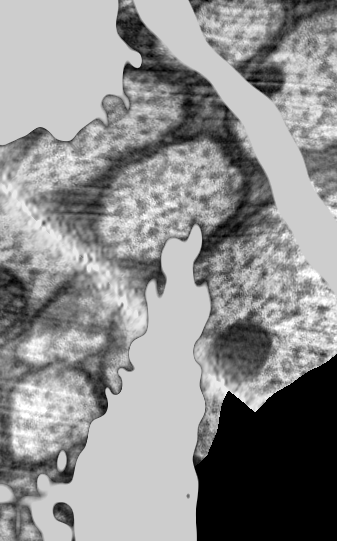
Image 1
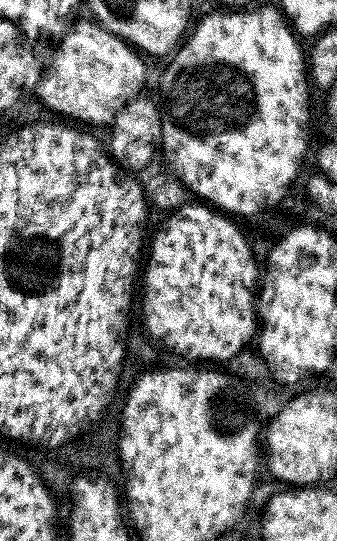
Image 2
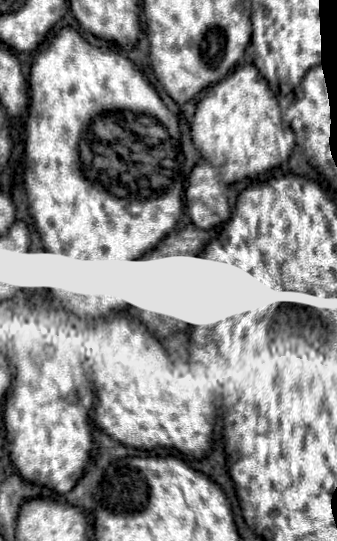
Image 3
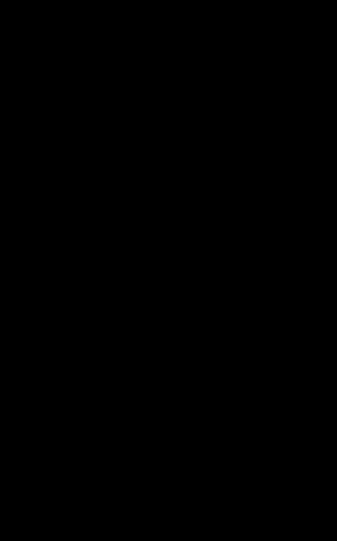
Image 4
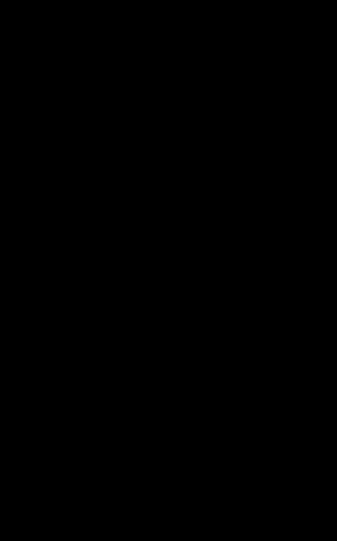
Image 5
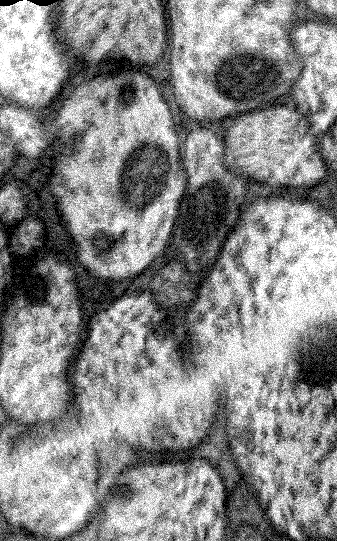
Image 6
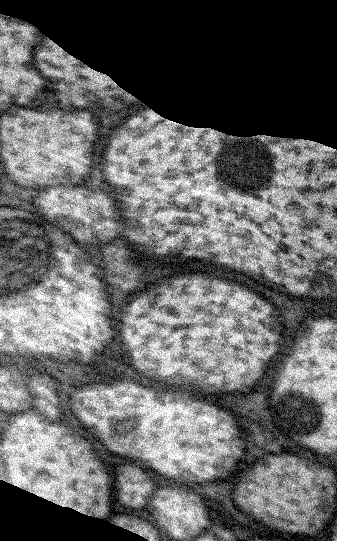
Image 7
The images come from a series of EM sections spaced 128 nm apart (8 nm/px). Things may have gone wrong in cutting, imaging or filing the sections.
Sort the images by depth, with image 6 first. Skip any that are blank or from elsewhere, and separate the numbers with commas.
6, 1, 7, 2, 3

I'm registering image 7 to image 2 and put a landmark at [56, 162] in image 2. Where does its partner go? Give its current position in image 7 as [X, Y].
[141, 157]

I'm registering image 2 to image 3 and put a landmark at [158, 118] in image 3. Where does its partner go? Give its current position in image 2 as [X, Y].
[179, 66]

